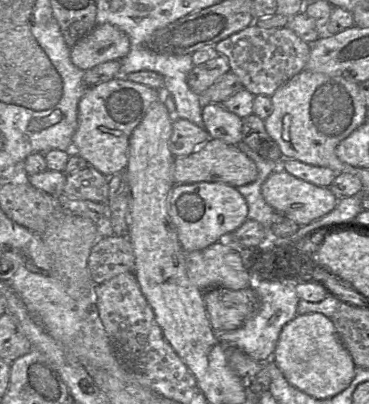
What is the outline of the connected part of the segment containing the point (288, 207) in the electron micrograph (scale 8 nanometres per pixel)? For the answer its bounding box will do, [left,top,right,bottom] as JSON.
[261,168,337,226]

